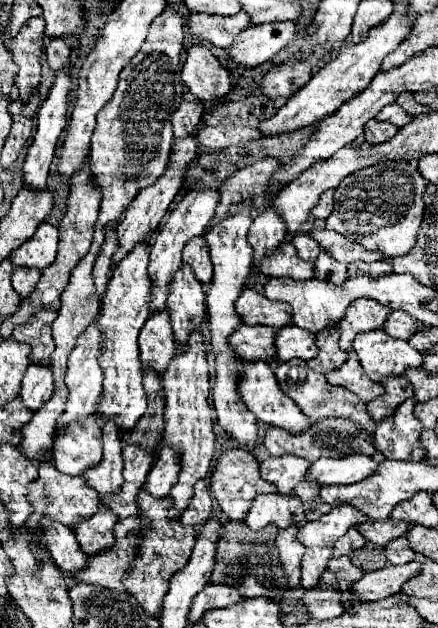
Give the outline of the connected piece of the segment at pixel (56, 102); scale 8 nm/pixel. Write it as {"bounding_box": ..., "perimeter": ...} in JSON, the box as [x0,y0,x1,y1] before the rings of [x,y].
{"bounding_box":[22,66,72,192],"perimeter":[[[70,66],[60,70],[56,74],[56,80],[50,88],[50,94],[48,98],[44,100],[44,104],[40,106],[38,110],[38,128],[36,128],[36,136],[34,136],[34,142],[32,146],[28,148],[28,154],[26,154],[26,160],[24,160],[24,166],[22,166],[22,174],[24,174],[24,186],[26,188],[32,188],[36,192],[44,190],[46,188],[46,178],[48,178],[48,168],[50,168],[50,162],[54,158],[54,148],[56,148],[56,142],[58,142],[58,136],[62,134],[62,130],[66,128],[66,110],[68,110],[68,92],[70,92],[70,86],[72,86],[72,78],[70,78]]]}

